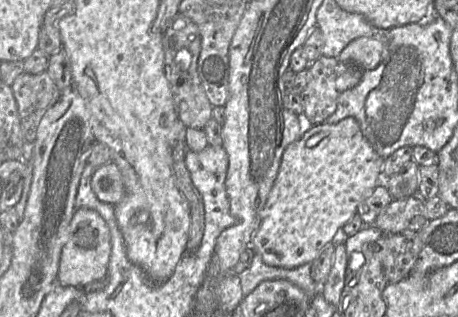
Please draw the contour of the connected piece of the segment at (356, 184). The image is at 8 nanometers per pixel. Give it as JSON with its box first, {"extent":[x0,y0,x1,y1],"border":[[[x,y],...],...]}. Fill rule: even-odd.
{"extent":[251,117,384,269],"border":[[[347,117],[335,124],[324,122],[320,125],[310,126],[297,141],[290,144],[284,151],[277,177],[261,213],[260,226],[252,239],[251,244],[254,247],[254,251],[258,252],[263,261],[269,266],[292,269],[306,263],[312,263],[328,243],[337,241],[342,234],[342,227],[357,212],[359,203],[369,196],[373,189],[380,183],[383,178],[382,167],[384,160],[363,135],[357,120],[353,117]]]}

